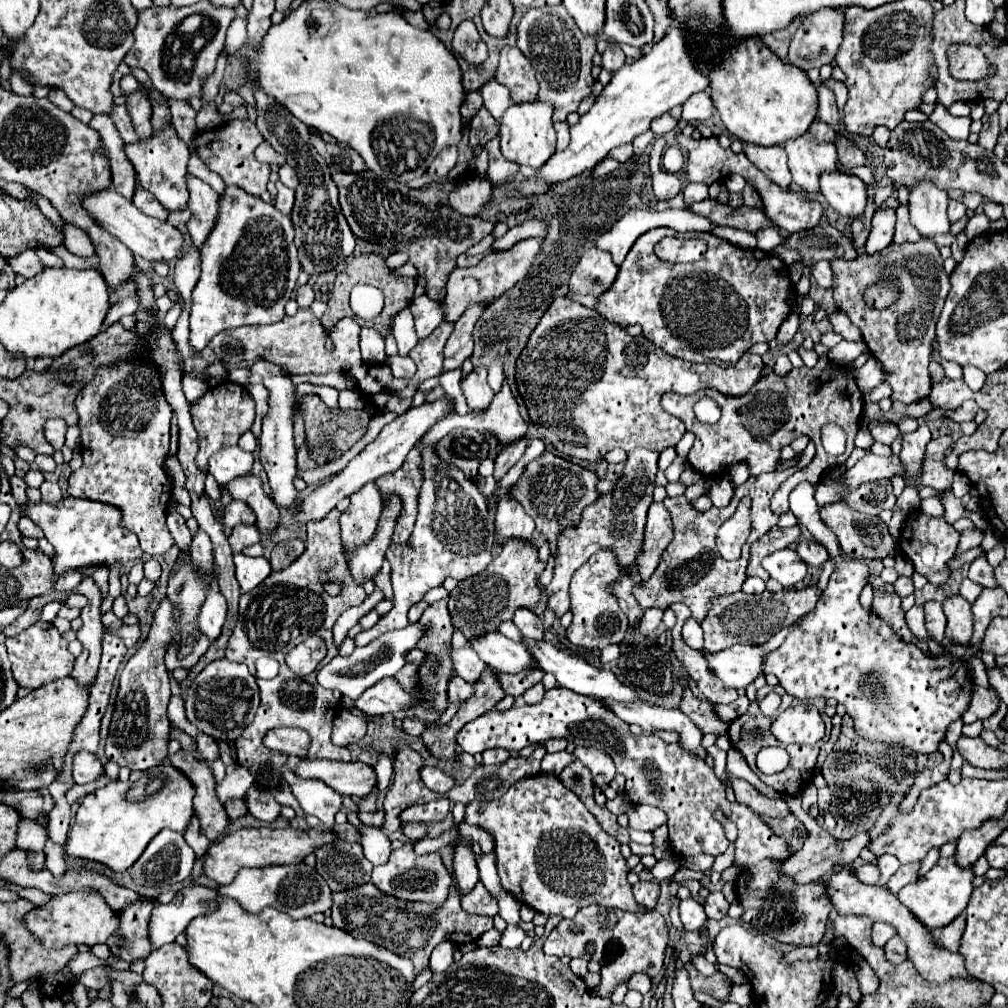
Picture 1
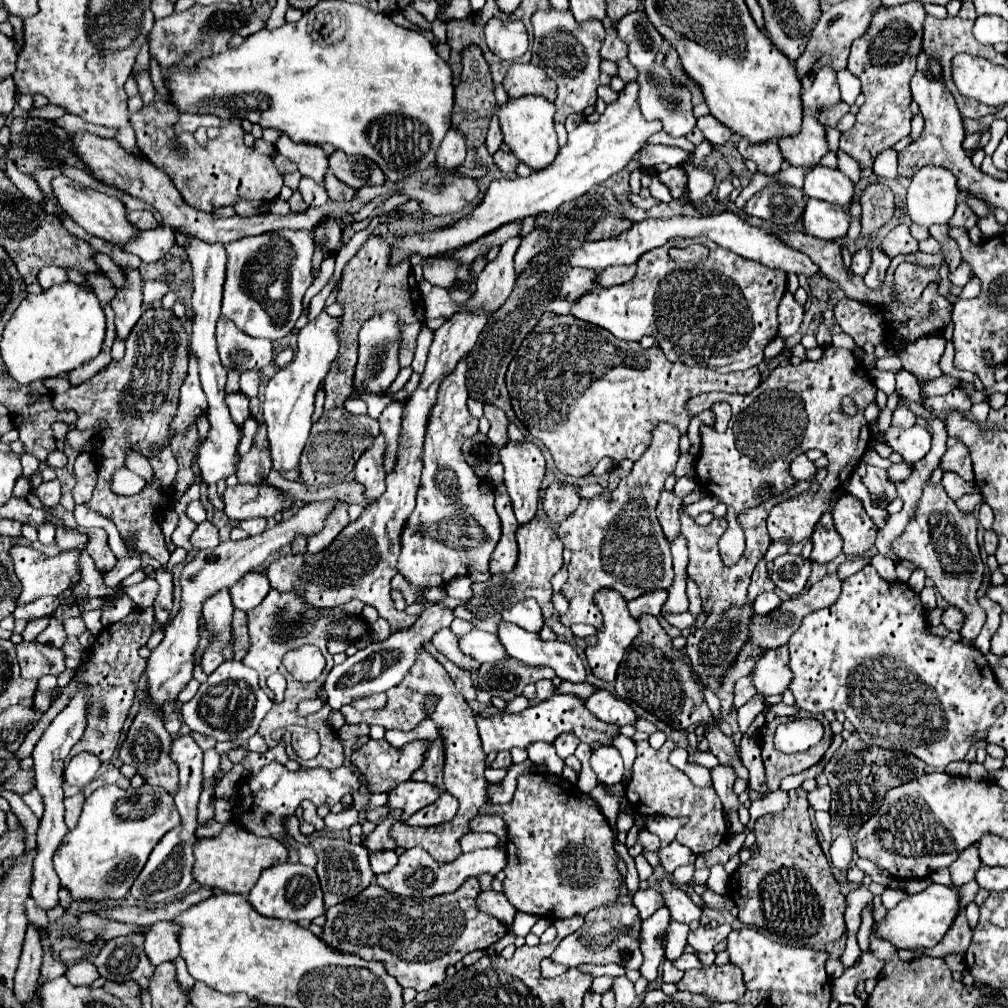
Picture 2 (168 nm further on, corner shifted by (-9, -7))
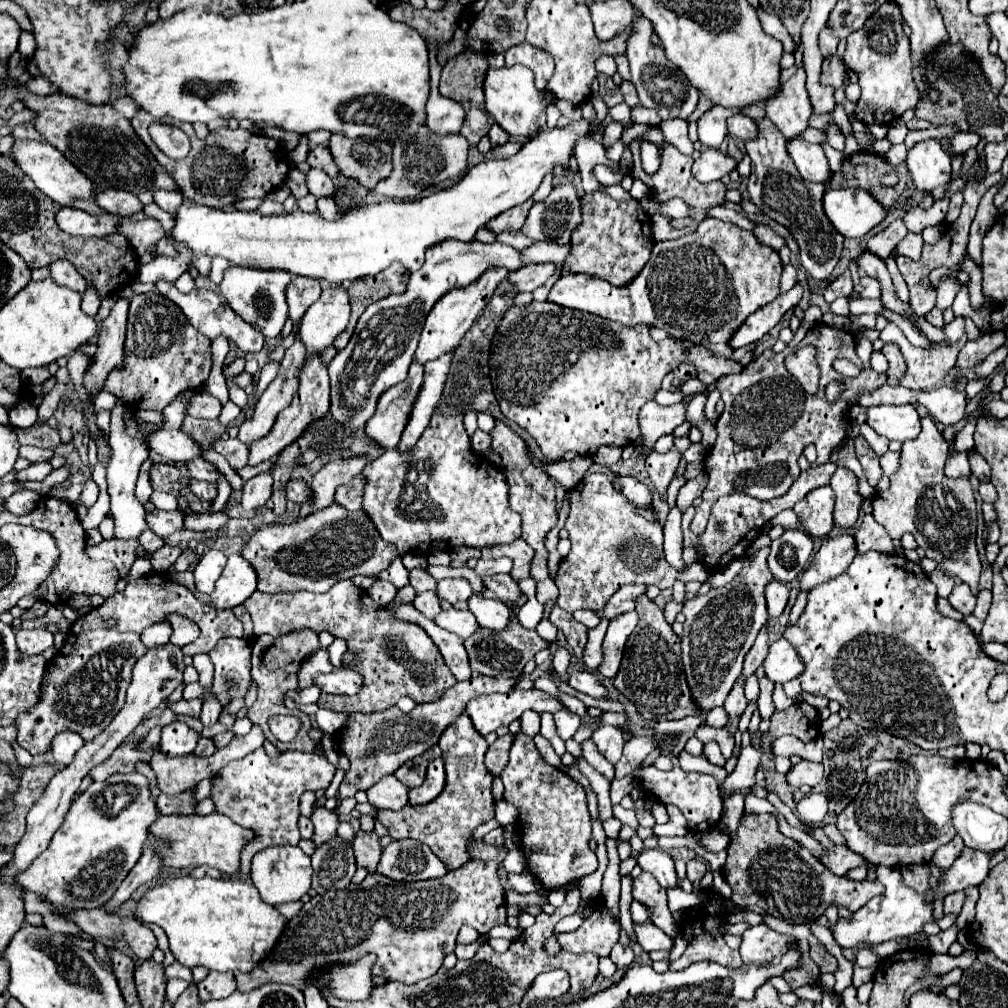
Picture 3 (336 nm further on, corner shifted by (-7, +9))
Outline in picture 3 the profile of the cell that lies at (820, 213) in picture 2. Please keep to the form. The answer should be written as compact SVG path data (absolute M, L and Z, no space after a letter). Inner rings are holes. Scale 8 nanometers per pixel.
M860 188L828 190L824 194L824 210L834 228L846 238L862 238L888 214L870 192Z

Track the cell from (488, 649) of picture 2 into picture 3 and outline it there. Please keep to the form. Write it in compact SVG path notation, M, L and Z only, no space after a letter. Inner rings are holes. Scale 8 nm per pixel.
M450 608L450 610L442 610L436 620L434 620L440 628L446 628L454 634L458 634L460 638L468 638L476 632L478 622L476 618L468 612L468 610L458 610L458 608Z

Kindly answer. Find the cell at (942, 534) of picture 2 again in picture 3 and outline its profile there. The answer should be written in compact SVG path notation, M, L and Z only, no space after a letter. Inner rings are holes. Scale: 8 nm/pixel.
M930 416L920 418L922 432L918 438L904 442L900 452L900 468L890 476L890 488L874 496L874 520L882 524L892 540L900 540L904 532L910 532L918 546L926 552L926 558L938 562L938 568L966 582L974 594L978 594L980 560L976 552L976 506L974 492L968 478L944 476L944 464L948 458L948 444L942 432L936 428Z

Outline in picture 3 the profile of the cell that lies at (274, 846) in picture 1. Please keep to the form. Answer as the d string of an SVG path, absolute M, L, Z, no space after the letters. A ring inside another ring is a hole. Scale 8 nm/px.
M208 814L208 816L158 816L156 822L150 826L150 834L156 836L156 850L162 858L164 866L174 868L196 868L208 864L218 868L226 876L234 876L240 868L240 850L248 840L252 840L254 832L246 830L224 814Z

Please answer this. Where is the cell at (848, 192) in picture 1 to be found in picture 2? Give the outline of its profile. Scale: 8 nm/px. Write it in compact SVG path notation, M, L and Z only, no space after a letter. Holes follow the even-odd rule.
M818 166L804 178L804 194L810 198L818 198L836 206L842 206L844 210L850 210L850 204L854 200L854 182L842 174L840 170Z

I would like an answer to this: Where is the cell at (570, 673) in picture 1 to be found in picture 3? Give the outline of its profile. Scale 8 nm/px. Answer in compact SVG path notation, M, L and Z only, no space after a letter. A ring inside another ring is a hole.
M472 594L468 598L468 610L476 616L482 628L504 630L510 622L510 608L500 600L488 600L482 594Z

